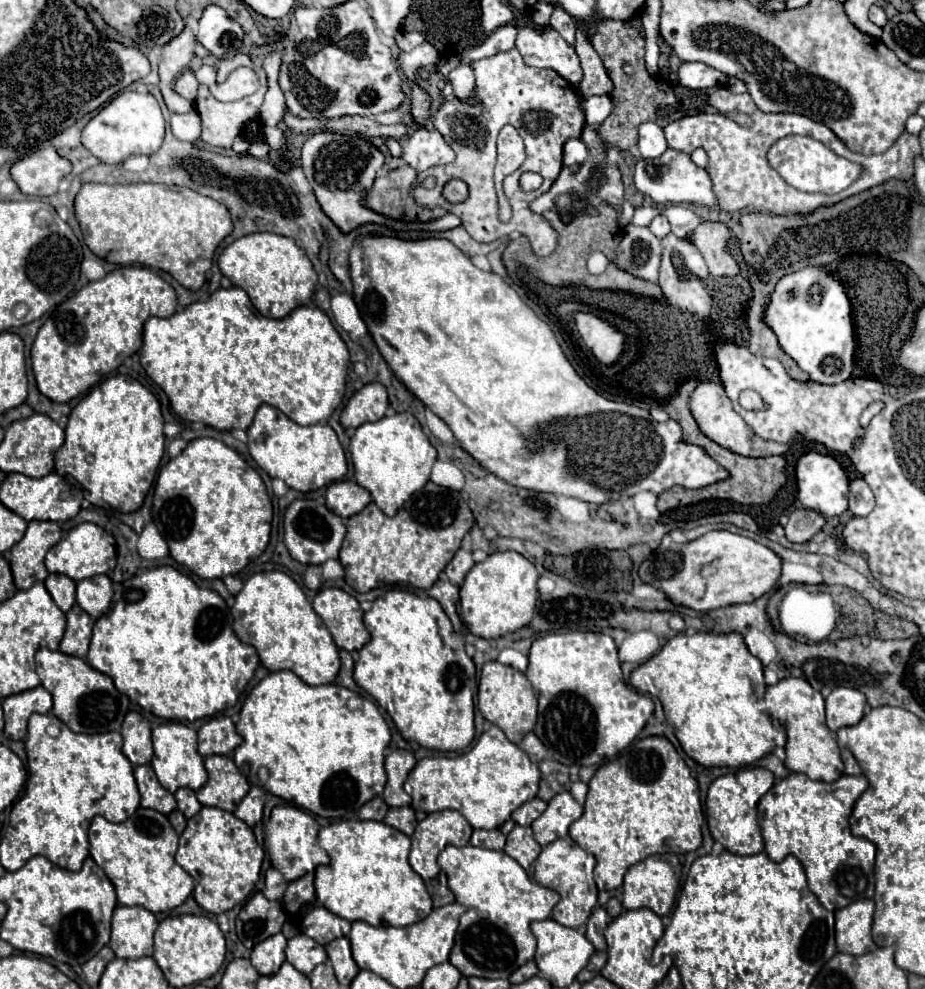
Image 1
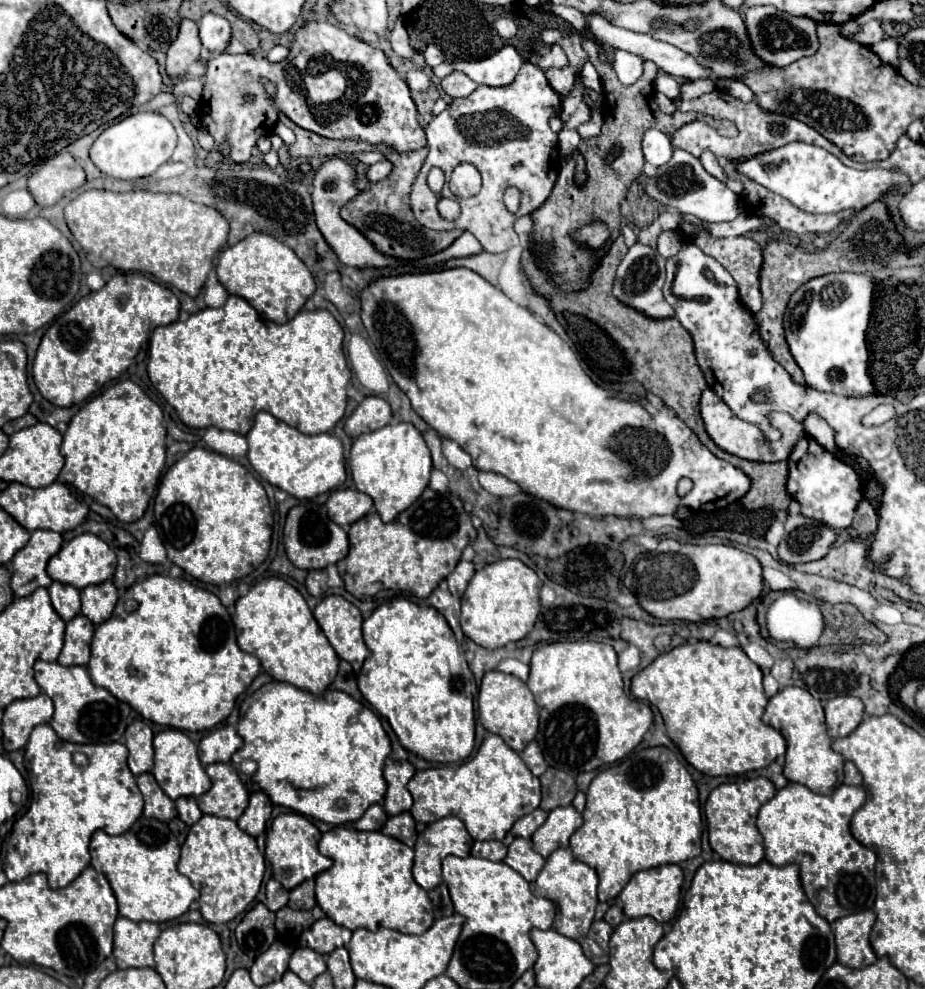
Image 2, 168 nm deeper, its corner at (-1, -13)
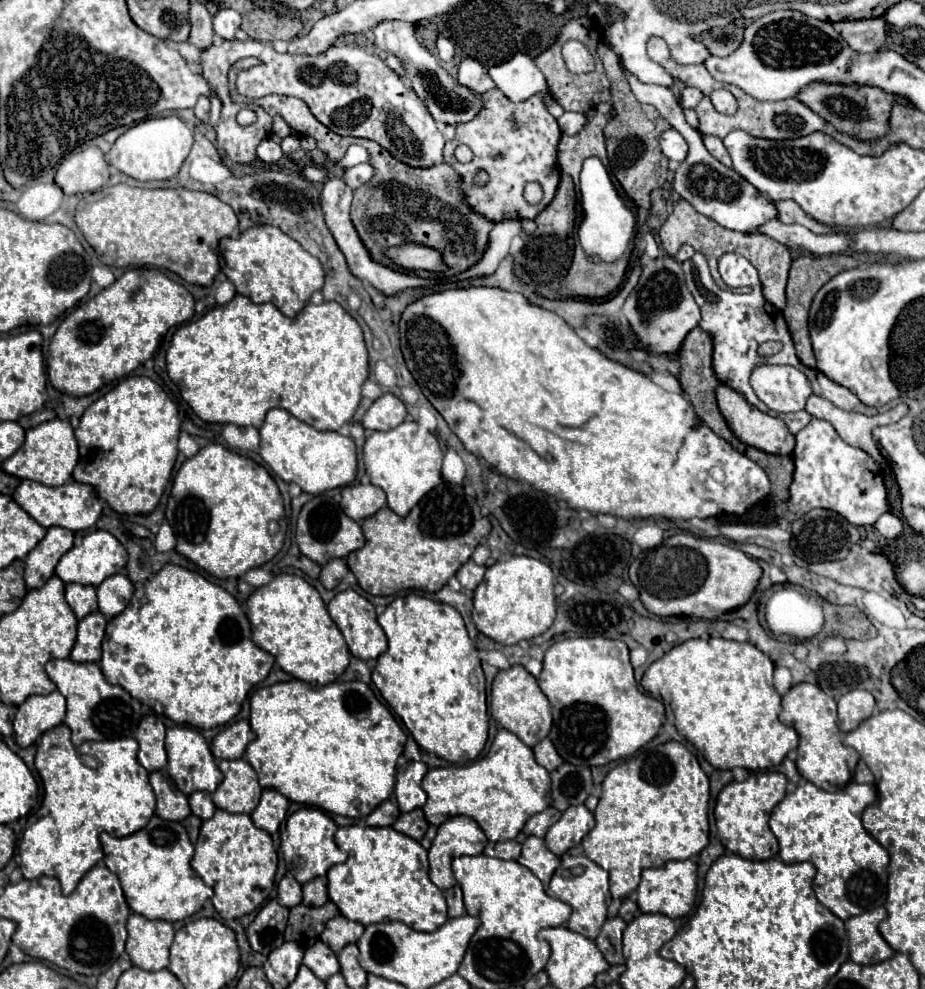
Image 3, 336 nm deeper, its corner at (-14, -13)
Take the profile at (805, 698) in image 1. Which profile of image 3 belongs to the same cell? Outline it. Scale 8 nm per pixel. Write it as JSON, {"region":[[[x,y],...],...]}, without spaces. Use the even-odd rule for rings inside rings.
{"region":[[[803,682],[803,684],[791,686],[791,690],[783,696],[781,706],[783,706],[781,722],[785,722],[787,726],[793,726],[799,734],[799,748],[797,748],[799,774],[827,792],[843,788],[851,780],[851,770],[847,766],[847,758],[851,756],[851,752],[841,742],[835,700],[827,696],[819,686]]]}

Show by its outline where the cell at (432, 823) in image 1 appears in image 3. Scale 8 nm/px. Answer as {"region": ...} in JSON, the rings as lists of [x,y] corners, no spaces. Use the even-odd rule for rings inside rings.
{"region":[[[455,816],[437,828],[437,836],[429,848],[429,878],[437,888],[447,890],[455,886],[451,862],[463,854],[479,856],[487,844],[485,832],[469,816]]]}

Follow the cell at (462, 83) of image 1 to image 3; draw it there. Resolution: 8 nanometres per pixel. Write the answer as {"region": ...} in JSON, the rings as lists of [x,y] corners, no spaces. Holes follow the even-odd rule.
{"region":[[[465,58],[459,64],[459,84],[471,88],[475,94],[483,94],[495,88],[495,82],[487,74],[487,70],[473,58]]]}

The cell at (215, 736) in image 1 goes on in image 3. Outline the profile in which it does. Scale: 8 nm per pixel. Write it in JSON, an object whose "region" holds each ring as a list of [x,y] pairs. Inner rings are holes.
{"region":[[[237,720],[213,738],[211,752],[217,760],[235,760],[245,754],[245,748],[253,738],[255,738],[255,732],[251,730],[249,722]]]}

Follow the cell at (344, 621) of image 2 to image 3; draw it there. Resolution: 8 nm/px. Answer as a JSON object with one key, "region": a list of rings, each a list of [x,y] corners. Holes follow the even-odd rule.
{"region":[[[343,590],[327,604],[327,608],[329,608],[333,622],[337,624],[337,628],[345,636],[345,642],[355,658],[375,660],[379,654],[383,654],[387,650],[387,636],[385,636],[383,628],[379,628],[379,624],[377,624],[375,606],[367,598],[363,598],[355,590]]]}

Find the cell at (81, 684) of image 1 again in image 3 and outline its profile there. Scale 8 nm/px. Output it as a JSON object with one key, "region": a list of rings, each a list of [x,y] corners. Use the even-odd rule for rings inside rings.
{"region":[[[69,658],[49,660],[45,664],[47,676],[57,684],[57,690],[67,700],[67,726],[73,732],[73,742],[79,746],[85,740],[113,740],[133,736],[141,720],[141,704],[121,686],[105,680],[99,664],[77,664]]]}

